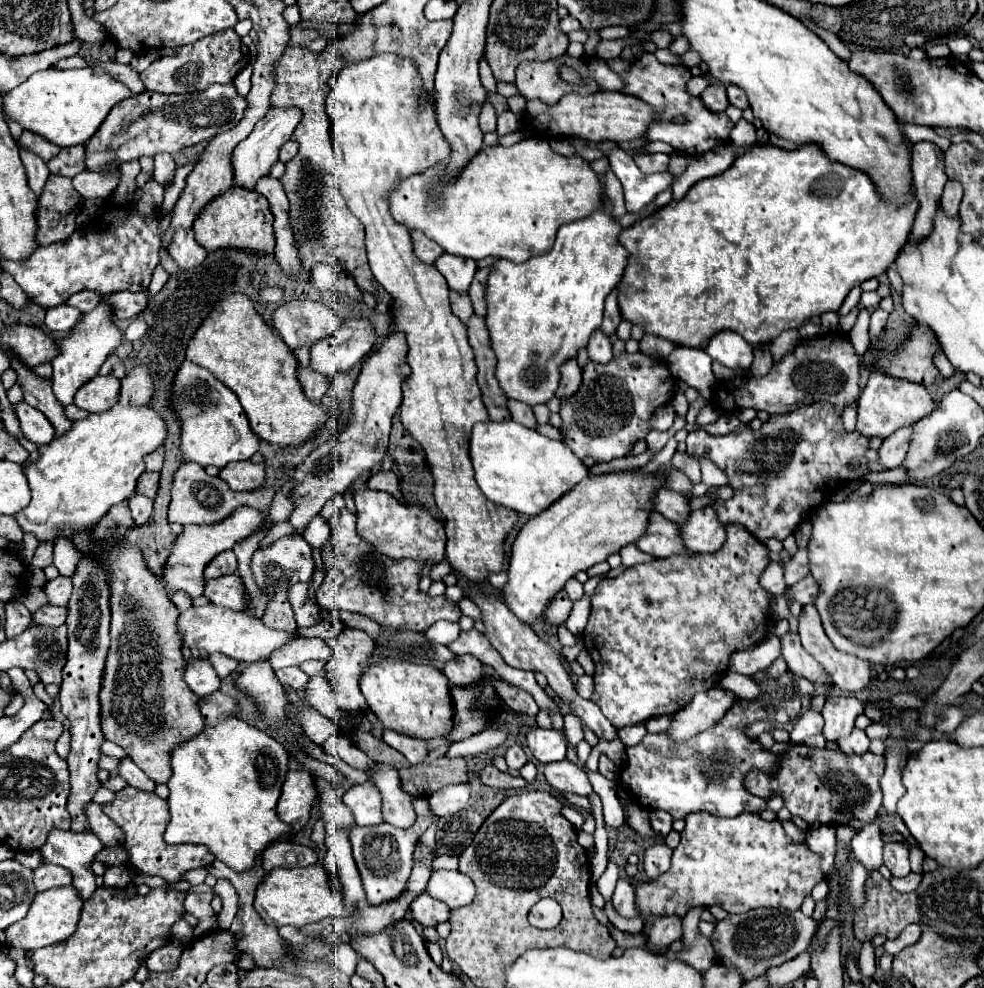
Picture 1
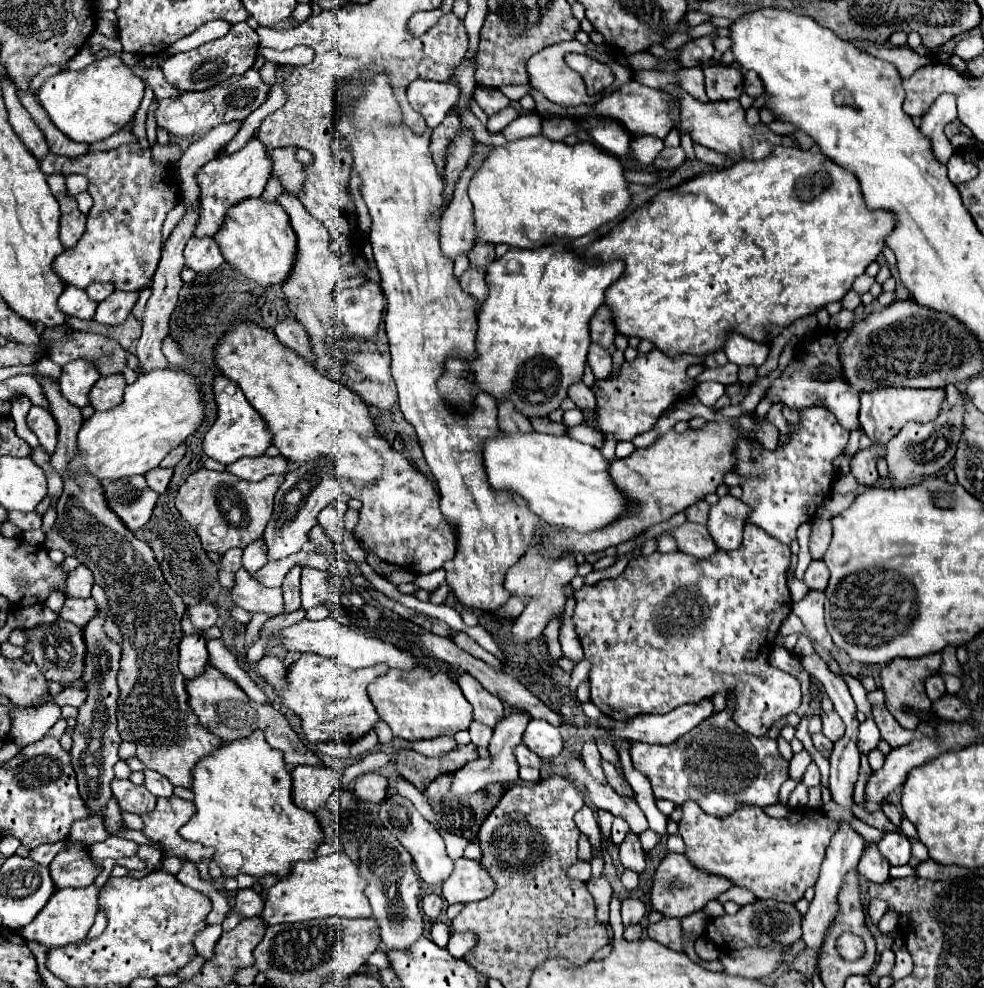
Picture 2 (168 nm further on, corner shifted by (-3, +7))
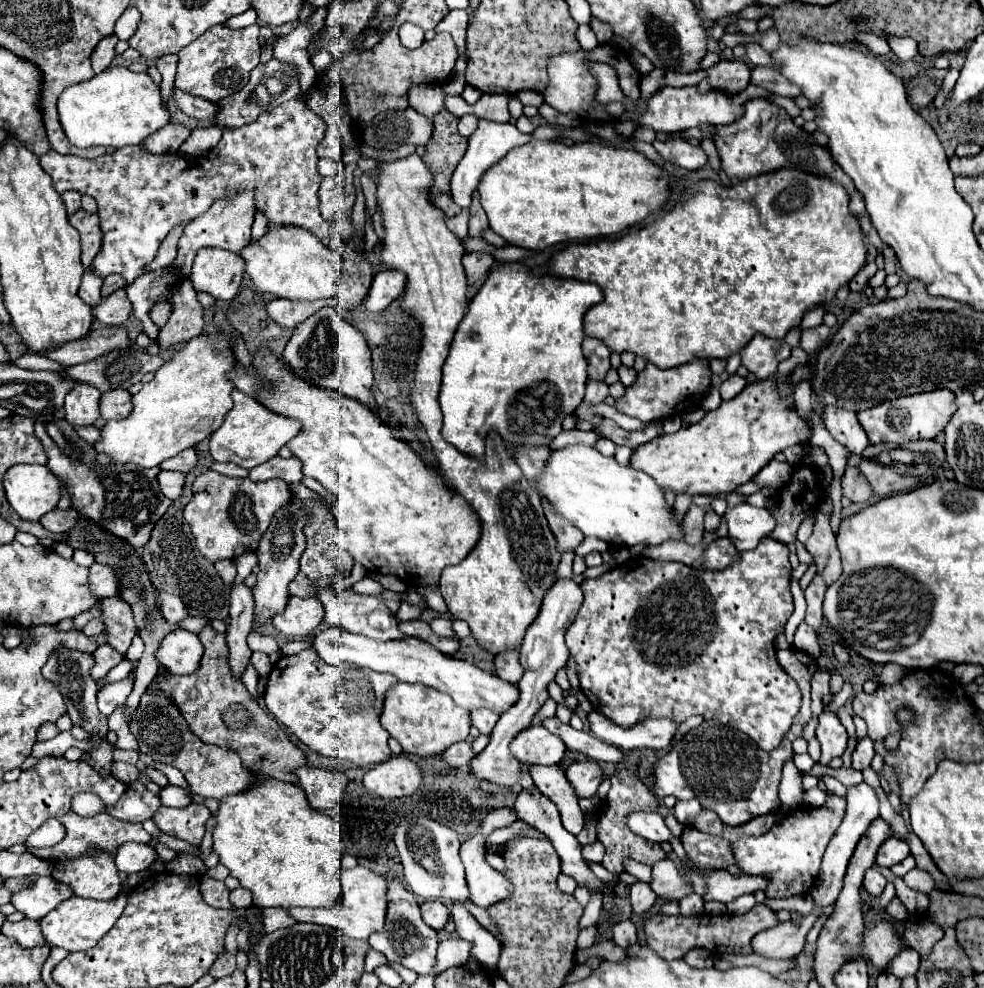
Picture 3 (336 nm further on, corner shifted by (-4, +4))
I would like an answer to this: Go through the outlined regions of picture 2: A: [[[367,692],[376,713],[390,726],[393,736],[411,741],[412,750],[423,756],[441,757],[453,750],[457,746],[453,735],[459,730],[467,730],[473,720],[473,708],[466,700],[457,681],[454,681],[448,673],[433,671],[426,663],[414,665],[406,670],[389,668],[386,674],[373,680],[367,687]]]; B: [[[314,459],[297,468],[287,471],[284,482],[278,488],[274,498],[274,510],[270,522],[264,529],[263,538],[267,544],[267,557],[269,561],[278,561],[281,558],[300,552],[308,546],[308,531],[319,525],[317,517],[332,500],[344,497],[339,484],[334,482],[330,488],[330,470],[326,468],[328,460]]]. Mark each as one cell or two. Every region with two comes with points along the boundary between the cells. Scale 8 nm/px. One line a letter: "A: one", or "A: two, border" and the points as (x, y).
A: two, border (452, 736), (439, 735), (411, 741)
B: one

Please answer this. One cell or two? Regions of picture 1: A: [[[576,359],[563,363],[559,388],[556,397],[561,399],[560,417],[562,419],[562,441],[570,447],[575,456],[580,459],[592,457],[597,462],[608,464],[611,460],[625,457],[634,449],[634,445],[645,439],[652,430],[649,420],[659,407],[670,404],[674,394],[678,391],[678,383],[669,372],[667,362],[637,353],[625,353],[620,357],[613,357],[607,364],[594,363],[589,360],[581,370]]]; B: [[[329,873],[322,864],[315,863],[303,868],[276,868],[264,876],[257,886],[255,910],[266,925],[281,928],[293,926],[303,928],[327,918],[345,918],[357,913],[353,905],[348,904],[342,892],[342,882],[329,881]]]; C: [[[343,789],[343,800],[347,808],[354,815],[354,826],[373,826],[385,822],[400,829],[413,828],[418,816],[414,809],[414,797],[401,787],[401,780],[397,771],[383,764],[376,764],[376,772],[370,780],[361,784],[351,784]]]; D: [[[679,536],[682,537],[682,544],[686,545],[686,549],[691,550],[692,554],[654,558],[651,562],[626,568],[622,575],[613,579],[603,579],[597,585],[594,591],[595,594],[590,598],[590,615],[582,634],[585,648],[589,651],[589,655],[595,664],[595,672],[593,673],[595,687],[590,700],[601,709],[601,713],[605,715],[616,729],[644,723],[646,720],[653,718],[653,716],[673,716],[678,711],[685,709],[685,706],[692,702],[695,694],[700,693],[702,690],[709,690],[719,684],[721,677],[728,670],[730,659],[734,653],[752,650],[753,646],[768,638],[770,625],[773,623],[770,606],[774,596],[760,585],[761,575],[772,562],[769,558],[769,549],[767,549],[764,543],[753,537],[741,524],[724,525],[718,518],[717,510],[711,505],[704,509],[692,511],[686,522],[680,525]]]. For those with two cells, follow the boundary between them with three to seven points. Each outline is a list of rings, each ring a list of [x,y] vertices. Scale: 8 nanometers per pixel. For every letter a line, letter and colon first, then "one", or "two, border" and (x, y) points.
A: two, border (582, 370), (581, 383), (578, 389), (570, 396), (561, 399)
B: one
C: two, border (370, 779), (380, 793), (380, 810), (383, 821)
D: two, border (726, 525), (725, 540), (718, 549), (713, 552), (692, 554)

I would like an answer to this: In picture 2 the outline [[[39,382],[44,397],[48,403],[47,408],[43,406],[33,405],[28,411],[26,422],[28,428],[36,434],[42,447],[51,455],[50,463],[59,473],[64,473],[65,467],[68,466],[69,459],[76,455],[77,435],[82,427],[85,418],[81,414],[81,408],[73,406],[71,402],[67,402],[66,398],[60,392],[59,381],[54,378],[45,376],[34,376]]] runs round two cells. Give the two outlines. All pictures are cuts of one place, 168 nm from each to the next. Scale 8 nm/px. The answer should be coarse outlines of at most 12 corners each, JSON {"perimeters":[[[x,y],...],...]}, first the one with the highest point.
{"perimeters":[[[34,377],[57,423],[50,463],[64,473],[76,455],[85,418],[62,396],[59,381]],[[33,405],[28,428],[51,455],[57,445],[57,423],[49,410]]]}

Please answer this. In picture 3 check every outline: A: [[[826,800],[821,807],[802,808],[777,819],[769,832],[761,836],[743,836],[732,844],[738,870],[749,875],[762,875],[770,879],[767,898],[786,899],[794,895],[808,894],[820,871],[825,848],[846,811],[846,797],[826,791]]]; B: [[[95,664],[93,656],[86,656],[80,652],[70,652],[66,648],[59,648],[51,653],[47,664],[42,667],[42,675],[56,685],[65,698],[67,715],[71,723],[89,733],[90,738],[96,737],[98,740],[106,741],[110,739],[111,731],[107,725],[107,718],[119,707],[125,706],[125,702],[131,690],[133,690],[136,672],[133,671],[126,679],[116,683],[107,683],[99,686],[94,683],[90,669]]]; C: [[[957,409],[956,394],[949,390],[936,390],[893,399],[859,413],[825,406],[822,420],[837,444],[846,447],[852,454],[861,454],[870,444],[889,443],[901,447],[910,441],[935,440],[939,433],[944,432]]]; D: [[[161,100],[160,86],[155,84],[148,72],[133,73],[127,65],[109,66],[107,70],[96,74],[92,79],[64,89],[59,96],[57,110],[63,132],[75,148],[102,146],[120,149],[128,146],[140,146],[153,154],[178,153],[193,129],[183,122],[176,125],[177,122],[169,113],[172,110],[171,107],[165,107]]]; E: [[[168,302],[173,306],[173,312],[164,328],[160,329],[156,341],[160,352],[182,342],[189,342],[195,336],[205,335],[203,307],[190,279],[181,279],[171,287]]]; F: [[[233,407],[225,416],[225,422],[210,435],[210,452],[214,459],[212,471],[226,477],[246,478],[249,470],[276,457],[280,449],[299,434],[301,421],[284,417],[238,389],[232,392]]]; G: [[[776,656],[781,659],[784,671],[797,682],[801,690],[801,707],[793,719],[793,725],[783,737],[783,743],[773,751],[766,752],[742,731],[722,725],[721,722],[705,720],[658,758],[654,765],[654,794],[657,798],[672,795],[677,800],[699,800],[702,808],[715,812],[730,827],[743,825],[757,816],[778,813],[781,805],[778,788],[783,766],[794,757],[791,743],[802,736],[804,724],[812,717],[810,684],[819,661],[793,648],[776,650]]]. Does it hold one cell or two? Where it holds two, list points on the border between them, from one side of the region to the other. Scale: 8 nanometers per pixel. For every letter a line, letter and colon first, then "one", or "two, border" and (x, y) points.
A: one
B: two, border (100, 686), (96, 694), (96, 704), (97, 708), (107, 717)
C: two, border (856, 413), (860, 427), (870, 443)
D: two, border (173, 121), (155, 131), (139, 145)
E: one
F: two, border (214, 461), (229, 461), (248, 470)
G: one

